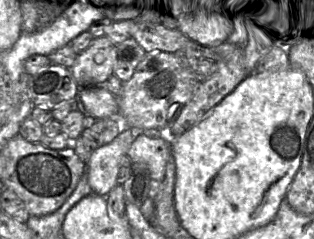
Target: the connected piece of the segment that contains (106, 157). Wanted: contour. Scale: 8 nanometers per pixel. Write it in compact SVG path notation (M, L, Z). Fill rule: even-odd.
M126 128L109 144L100 145L86 164L86 174L92 193L105 196L116 185L121 159L127 155L134 140L132 128Z

